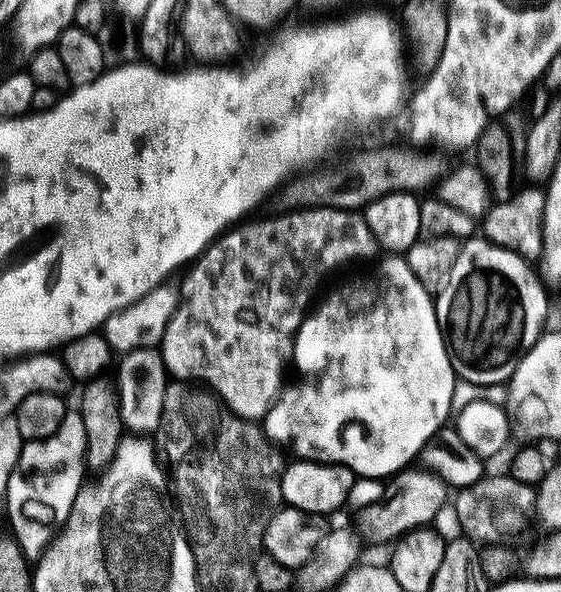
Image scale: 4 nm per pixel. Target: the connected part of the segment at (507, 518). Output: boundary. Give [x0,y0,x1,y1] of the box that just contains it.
[453,475,537,543]

